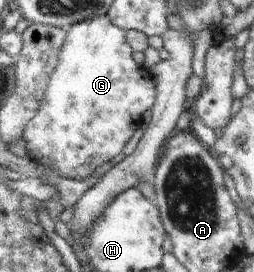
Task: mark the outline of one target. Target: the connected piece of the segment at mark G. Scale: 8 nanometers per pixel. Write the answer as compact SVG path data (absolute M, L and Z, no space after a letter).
M94 16L94 18L90 18L90 20L82 20L82 22L78 22L67 28L64 44L62 44L60 54L58 54L56 68L54 68L54 72L50 74L50 78L48 78L48 83L46 84L46 90L44 90L43 93L44 99L42 100L42 106L40 106L40 108L36 110L36 114L28 120L28 124L26 124L26 128L24 128L24 134L22 134L23 140L26 142L28 156L32 158L32 160L36 160L36 162L40 162L40 164L52 168L54 175L78 181L90 177L90 174L92 174L98 166L102 166L102 164L108 162L108 160L112 161L112 158L122 152L122 148L126 146L126 142L134 136L136 128L142 124L144 112L152 109L156 97L153 76L150 70L144 66L138 66L138 64L132 60L132 48L126 44L125 35L126 31L124 29L118 28L115 24L110 24L110 18L108 18L108 16Z

